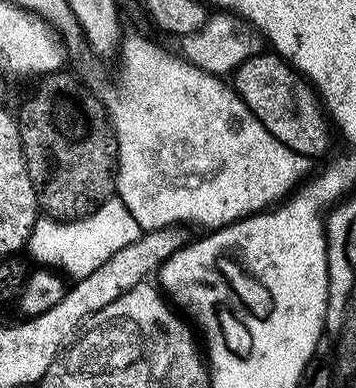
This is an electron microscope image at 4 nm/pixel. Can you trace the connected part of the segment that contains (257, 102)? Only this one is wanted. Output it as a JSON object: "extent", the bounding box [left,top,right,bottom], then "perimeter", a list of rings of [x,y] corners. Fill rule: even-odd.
{"extent":[232,53,332,155],"perimeter":[[[261,53],[242,61],[232,72],[234,92],[248,105],[250,112],[288,149],[298,155],[322,155],[330,147],[332,123],[318,92],[310,86],[306,76],[294,70],[281,55]]]}

